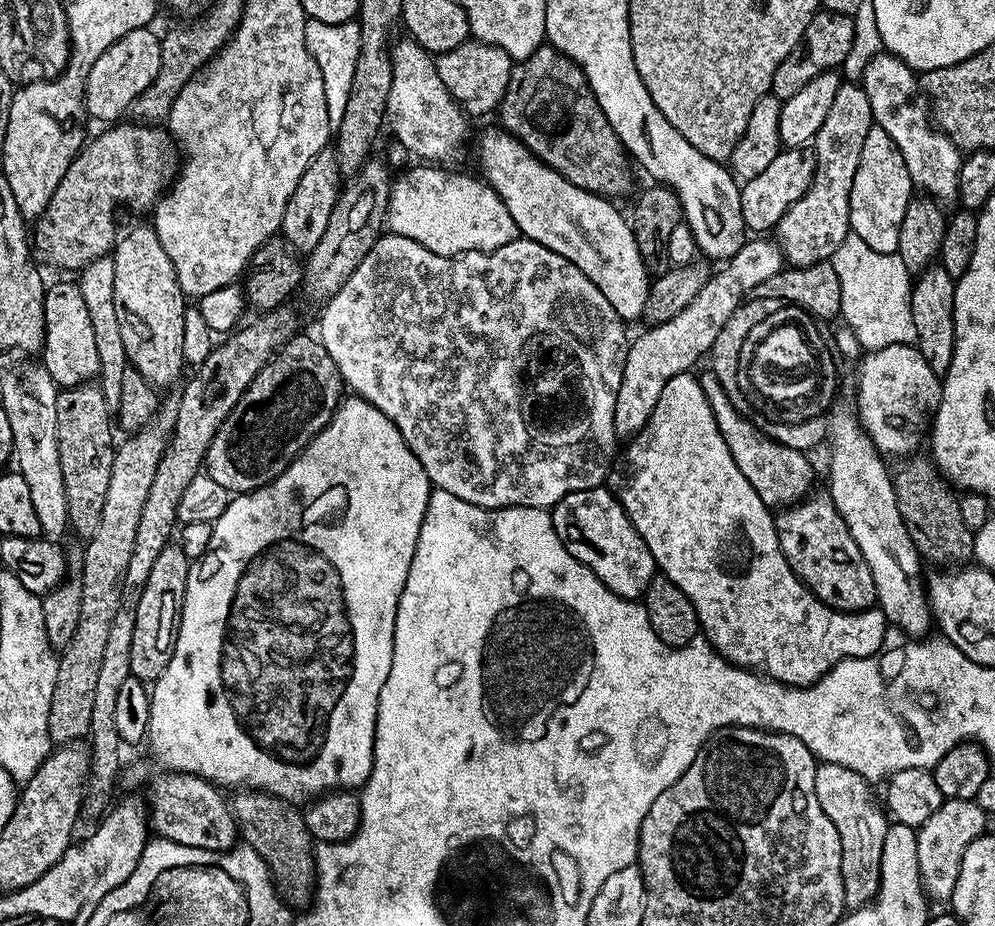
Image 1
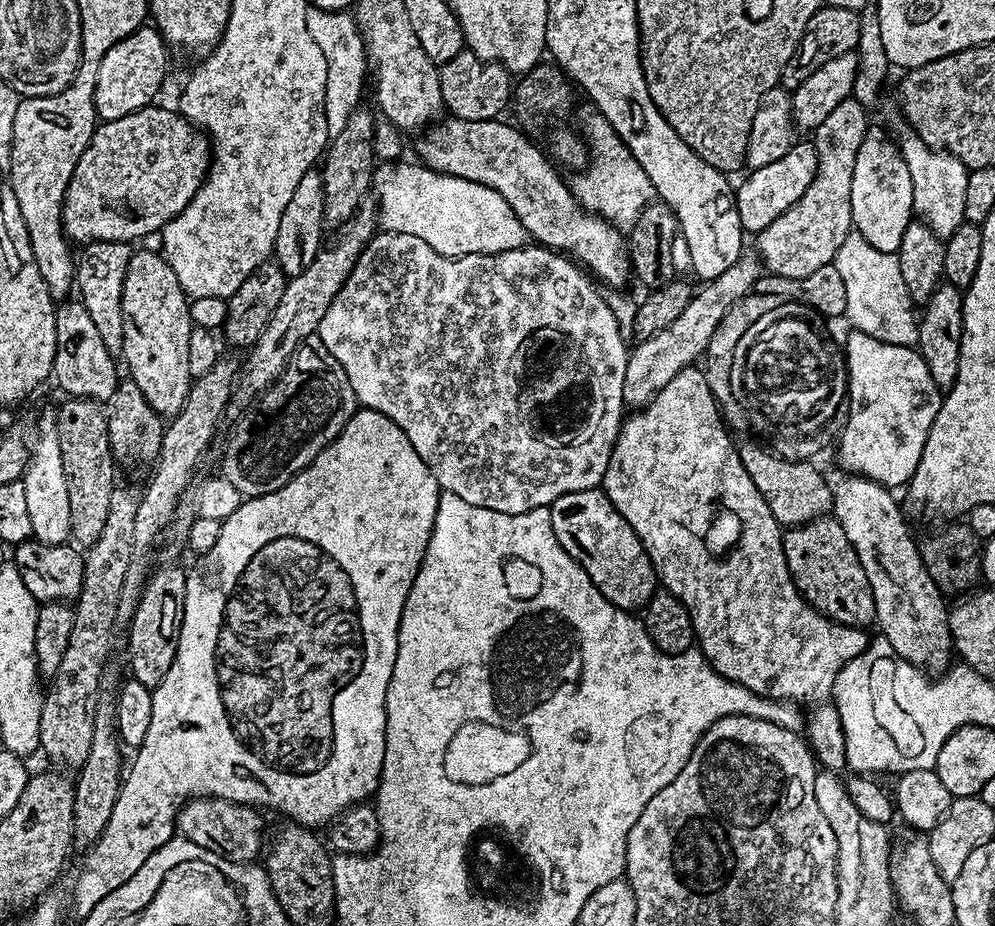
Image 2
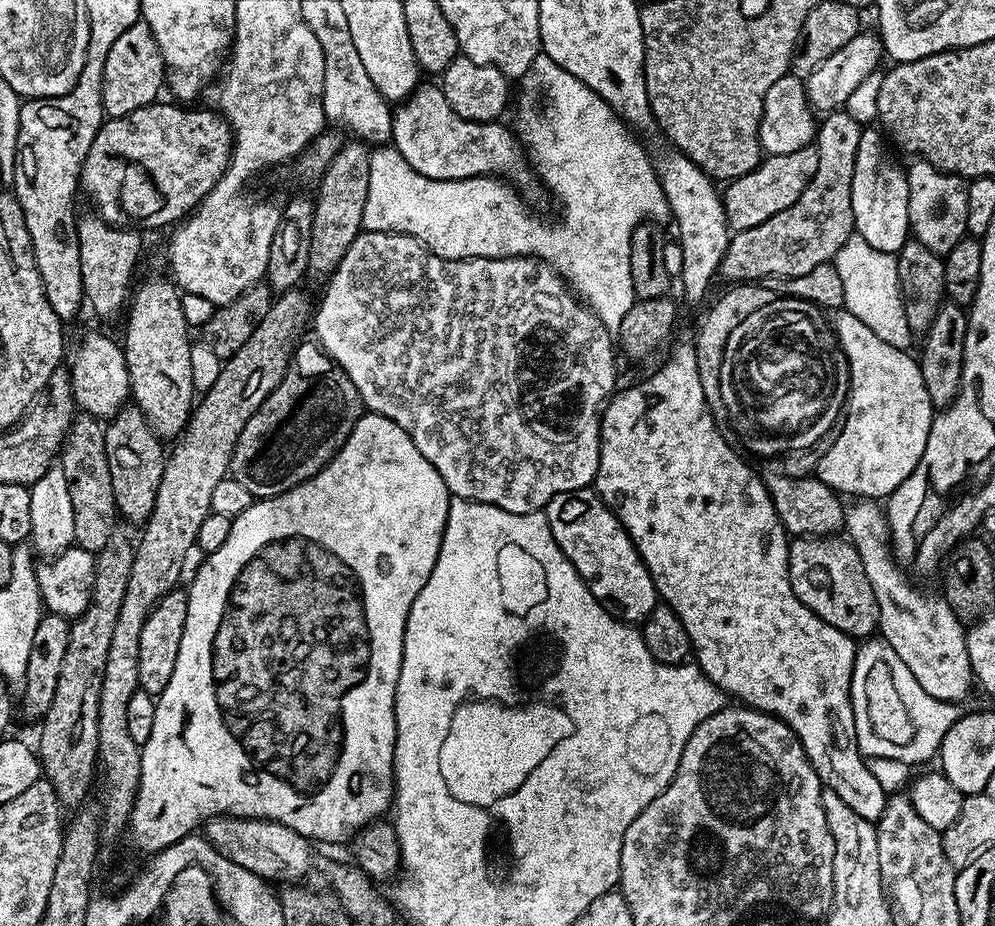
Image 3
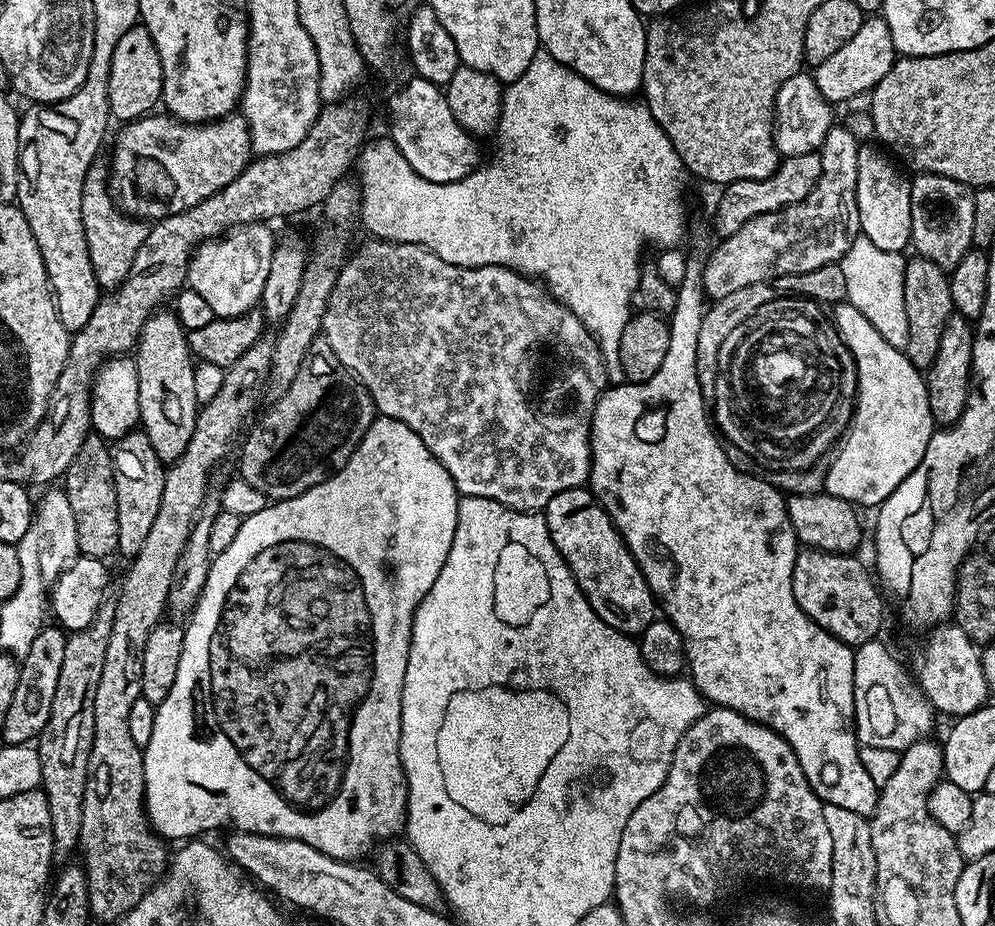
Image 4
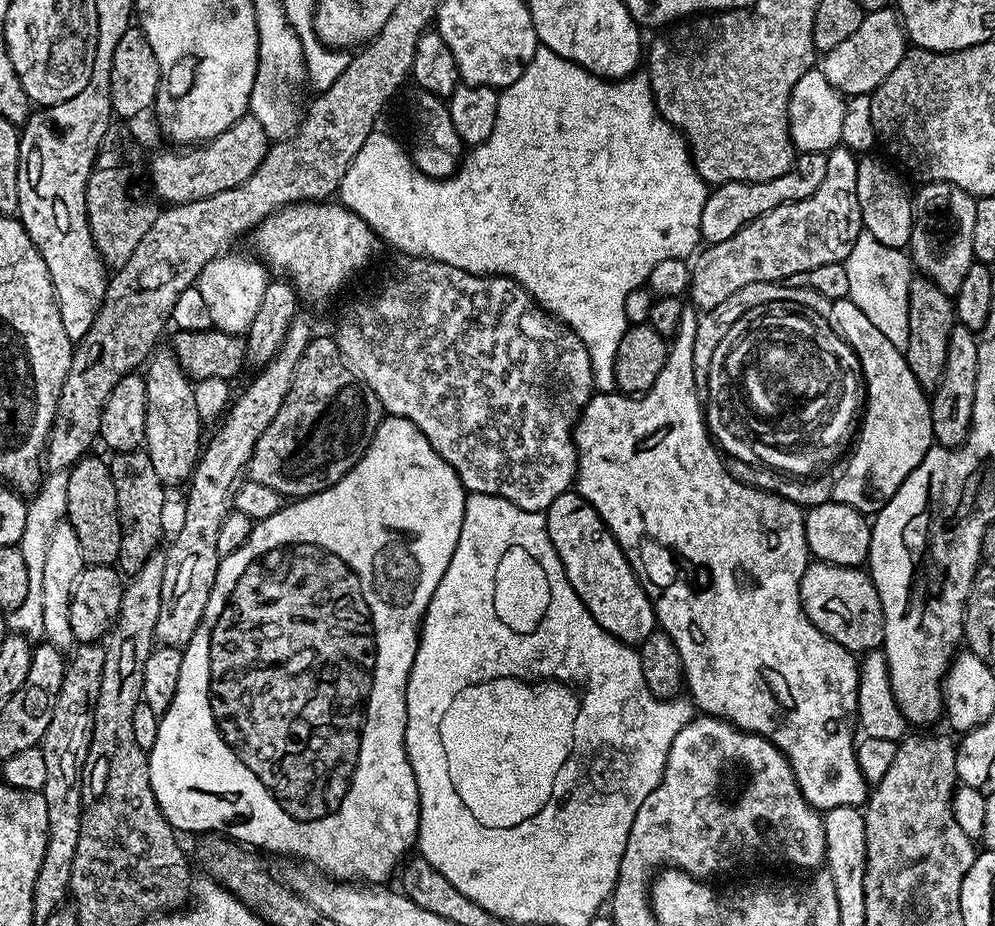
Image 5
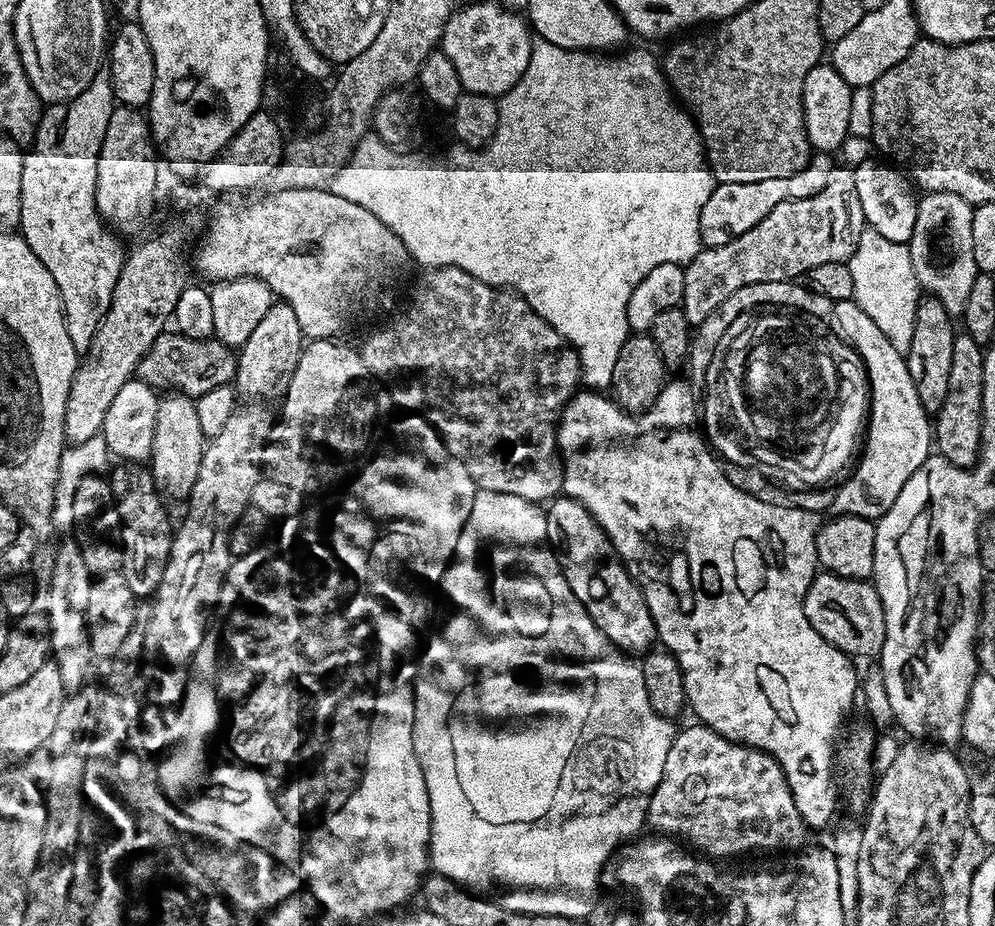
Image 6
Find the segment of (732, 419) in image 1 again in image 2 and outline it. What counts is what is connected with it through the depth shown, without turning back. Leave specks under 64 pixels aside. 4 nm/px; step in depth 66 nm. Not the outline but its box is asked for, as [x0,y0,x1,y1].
[738,444,833,526]

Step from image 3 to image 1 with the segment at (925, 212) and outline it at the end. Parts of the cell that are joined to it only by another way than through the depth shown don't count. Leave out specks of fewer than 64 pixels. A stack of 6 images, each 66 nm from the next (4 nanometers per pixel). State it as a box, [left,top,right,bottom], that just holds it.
[862,51,962,202]

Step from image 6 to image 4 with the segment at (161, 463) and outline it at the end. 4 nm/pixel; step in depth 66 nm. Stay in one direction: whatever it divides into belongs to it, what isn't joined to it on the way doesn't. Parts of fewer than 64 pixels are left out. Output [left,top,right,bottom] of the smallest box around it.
[134,310,198,462]

